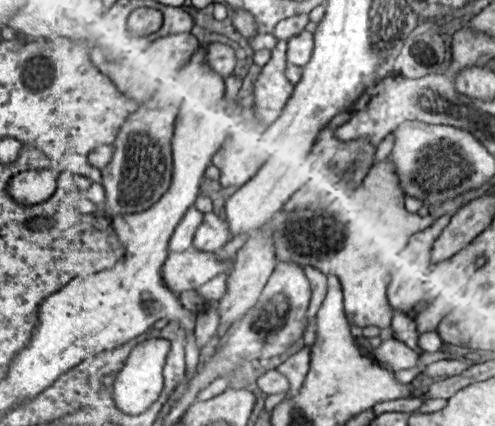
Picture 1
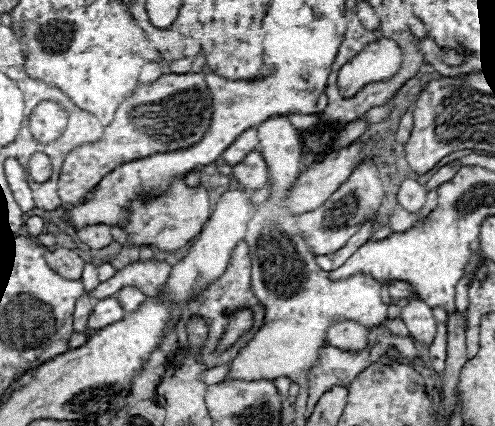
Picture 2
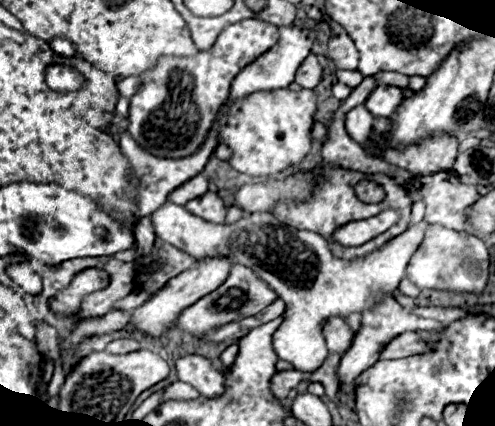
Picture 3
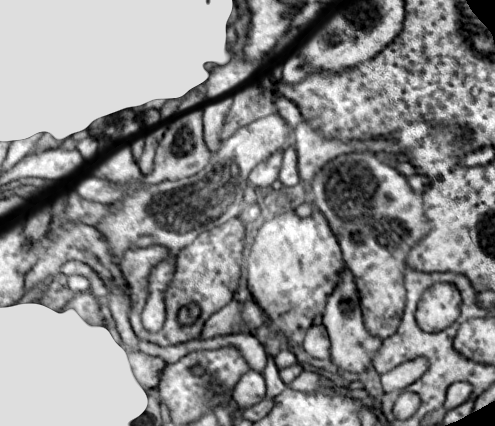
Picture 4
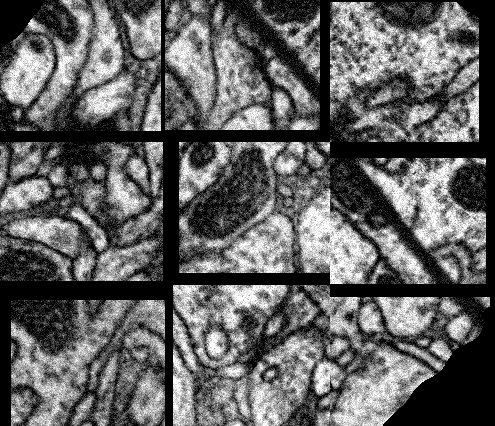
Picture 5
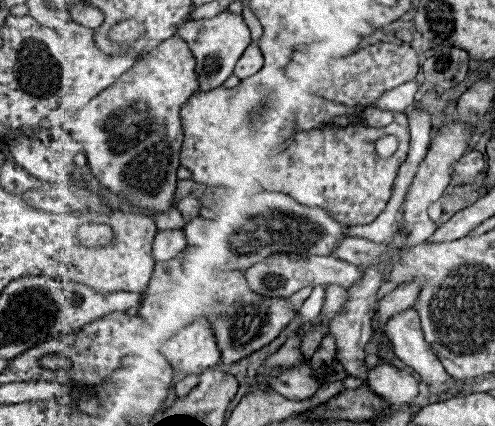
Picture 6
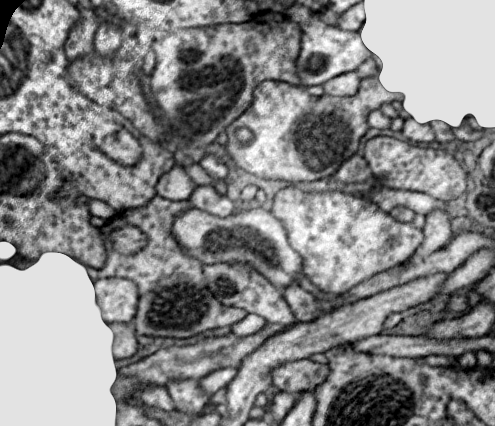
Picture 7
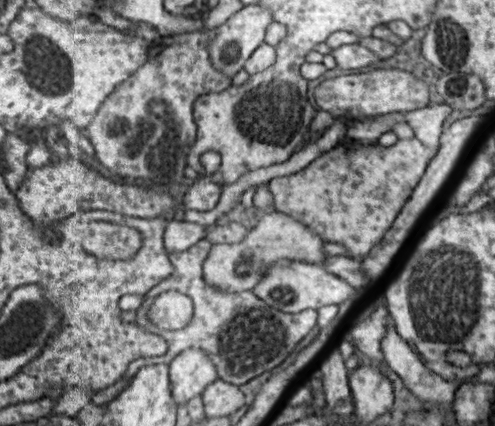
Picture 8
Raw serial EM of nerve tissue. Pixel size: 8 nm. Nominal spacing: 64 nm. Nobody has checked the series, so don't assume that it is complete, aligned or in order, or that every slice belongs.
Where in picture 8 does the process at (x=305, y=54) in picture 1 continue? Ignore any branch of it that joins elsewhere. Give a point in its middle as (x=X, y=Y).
(x=357, y=57)

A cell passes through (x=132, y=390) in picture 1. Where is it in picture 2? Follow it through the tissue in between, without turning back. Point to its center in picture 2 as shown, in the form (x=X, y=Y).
(x=381, y=61)

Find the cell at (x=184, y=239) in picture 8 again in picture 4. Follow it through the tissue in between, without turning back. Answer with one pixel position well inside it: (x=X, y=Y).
(x=291, y=117)

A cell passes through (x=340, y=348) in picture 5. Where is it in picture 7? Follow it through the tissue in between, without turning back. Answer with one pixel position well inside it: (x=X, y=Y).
(x=376, y=120)

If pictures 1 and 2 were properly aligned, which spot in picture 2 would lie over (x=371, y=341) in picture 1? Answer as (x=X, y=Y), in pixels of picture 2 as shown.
(x=394, y=296)

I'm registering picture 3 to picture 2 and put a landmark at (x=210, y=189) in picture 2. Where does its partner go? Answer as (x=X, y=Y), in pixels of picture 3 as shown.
(x=234, y=172)

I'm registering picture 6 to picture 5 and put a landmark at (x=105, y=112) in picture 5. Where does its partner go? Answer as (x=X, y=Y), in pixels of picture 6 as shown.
(x=290, y=369)

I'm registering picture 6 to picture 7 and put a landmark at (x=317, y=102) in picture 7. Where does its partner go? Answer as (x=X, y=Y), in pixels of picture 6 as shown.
(x=238, y=89)

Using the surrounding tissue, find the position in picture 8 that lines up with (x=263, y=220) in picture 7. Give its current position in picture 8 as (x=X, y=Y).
(x=273, y=218)

